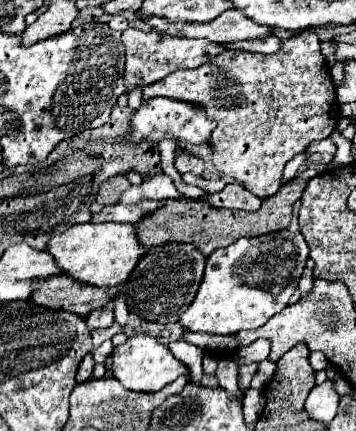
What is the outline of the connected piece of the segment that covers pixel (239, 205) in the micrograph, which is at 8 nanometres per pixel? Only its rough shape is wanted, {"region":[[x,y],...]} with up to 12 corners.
{"region":[[239,183],[205,199],[215,207],[257,211],[261,199]]}

